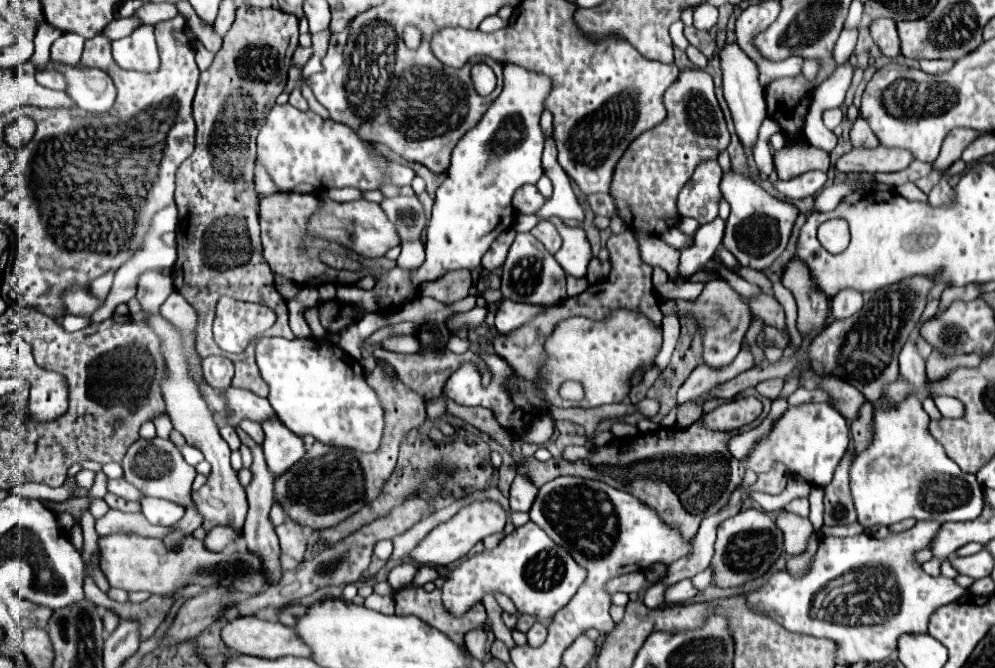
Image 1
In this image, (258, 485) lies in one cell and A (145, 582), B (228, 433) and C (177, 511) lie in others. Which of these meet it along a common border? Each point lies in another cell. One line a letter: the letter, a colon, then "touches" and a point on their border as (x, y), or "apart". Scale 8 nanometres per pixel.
A: touches (260, 562)
B: touches (237, 435)
C: apart

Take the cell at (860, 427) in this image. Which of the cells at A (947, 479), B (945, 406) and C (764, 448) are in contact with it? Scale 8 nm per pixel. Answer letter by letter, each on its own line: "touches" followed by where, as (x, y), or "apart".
A: touches (871, 429)
B: apart
C: touches (850, 434)

